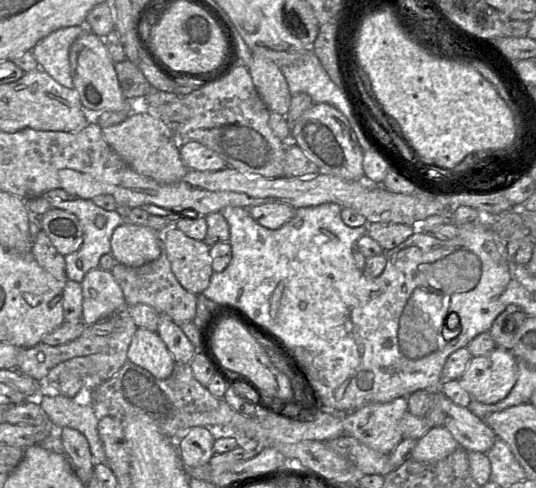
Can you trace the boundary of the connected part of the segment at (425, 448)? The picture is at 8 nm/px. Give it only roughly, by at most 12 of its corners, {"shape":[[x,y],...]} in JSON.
{"shape":[[444,426],[417,440],[411,459],[435,463],[459,443]]}

